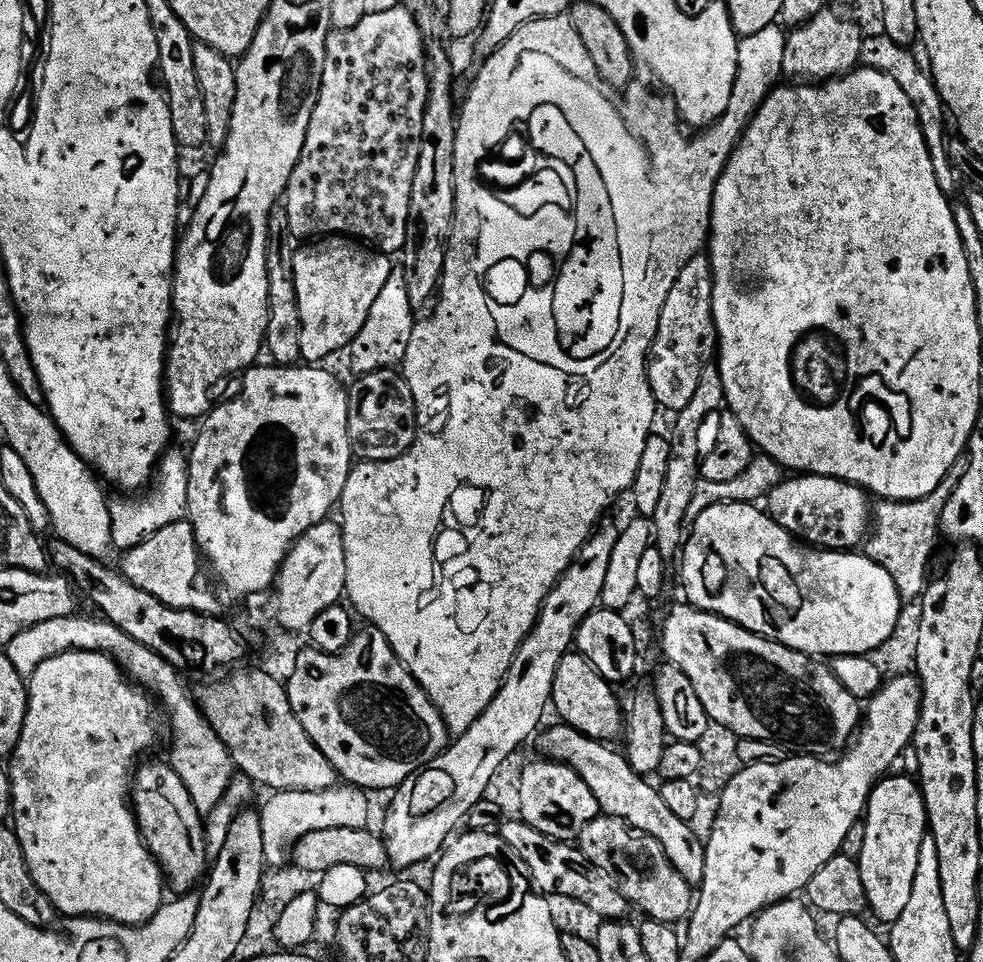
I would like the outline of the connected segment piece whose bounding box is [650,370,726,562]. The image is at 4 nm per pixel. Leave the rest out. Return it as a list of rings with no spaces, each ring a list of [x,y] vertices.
[[[705,370],[698,382],[698,391],[694,398],[690,398],[690,406],[686,410],[675,413],[676,425],[670,433],[672,445],[672,457],[669,460],[669,469],[666,471],[665,485],[662,486],[660,497],[651,509],[650,523],[654,533],[654,546],[662,554],[664,561],[672,562],[682,552],[682,545],[686,540],[686,529],[684,519],[686,509],[690,506],[690,498],[694,498],[696,481],[700,476],[700,462],[702,459],[702,448],[700,452],[700,420],[707,416],[715,417],[725,407],[724,387],[719,371]]]

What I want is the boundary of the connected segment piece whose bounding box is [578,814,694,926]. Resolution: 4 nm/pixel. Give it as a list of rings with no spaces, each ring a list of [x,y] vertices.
[[[599,815],[584,827],[578,837],[580,853],[600,869],[617,890],[628,899],[633,909],[641,908],[647,919],[673,926],[687,921],[694,903],[694,888],[682,878],[666,858],[666,850],[650,834],[630,826],[625,820]]]

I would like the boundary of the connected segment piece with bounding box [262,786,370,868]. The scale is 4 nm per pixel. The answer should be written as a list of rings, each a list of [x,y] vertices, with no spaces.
[[[337,786],[317,792],[272,792],[262,807],[264,821],[264,863],[280,868],[289,863],[294,847],[306,834],[331,828],[368,828],[368,796],[352,786]]]

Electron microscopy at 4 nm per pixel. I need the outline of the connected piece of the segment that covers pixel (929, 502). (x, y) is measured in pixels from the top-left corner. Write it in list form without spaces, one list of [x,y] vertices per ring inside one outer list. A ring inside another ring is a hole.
[[[961,458],[950,466],[950,474],[938,482],[938,490],[934,494],[926,494],[921,500],[886,500],[877,503],[874,508],[874,523],[870,528],[870,535],[866,540],[866,554],[875,564],[882,566],[886,574],[898,586],[901,601],[919,601],[924,595],[928,576],[928,559],[936,548],[936,536],[941,535],[940,519],[942,510],[954,494],[958,482],[962,482],[962,474],[966,474],[967,459]]]

